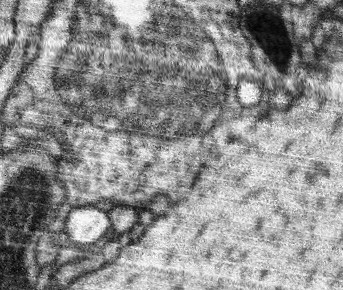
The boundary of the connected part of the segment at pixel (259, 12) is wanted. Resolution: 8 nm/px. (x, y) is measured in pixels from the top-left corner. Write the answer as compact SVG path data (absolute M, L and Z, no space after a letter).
M252 2L247 9L240 12L238 24L250 44L251 59L258 70L270 74L276 80L296 74L296 68L300 66L300 52L293 35L293 23L282 20L277 7L268 3Z

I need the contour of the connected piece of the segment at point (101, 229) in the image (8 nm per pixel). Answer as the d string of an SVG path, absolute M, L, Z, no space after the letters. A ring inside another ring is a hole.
M78 205L72 209L65 222L65 233L70 237L68 243L86 246L100 240L112 226L108 215L95 205Z

